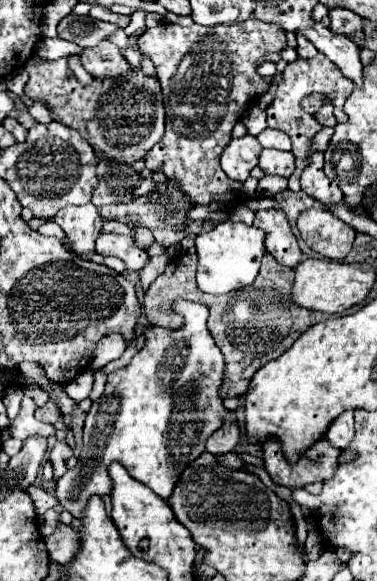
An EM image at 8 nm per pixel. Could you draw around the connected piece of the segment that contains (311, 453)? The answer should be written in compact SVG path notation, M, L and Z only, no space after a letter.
M267 439L261 445L265 469L277 485L285 487L303 487L307 483L331 479L337 473L337 451L327 439L319 439L307 451L301 453L299 461L291 463L285 459L281 451L281 443L277 439Z

